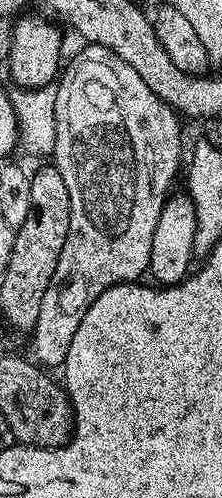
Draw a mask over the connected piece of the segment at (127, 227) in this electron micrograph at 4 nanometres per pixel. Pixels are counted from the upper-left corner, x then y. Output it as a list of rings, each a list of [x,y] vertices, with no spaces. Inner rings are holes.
[[[83,45],[83,50],[75,56],[74,62],[67,61],[65,63],[64,69],[61,71],[60,77],[57,79],[55,90],[55,122],[56,122],[56,138],[55,138],[55,148],[52,155],[52,164],[60,172],[60,176],[64,176],[64,184],[68,187],[68,200],[70,201],[70,227],[68,228],[68,240],[64,240],[64,248],[60,252],[60,260],[56,260],[56,272],[52,272],[52,280],[48,284],[48,292],[44,292],[44,300],[40,300],[40,316],[36,316],[36,324],[34,325],[32,331],[32,337],[34,337],[34,354],[33,357],[37,359],[43,367],[51,368],[50,366],[61,367],[65,363],[66,357],[68,356],[68,344],[72,344],[72,336],[76,336],[76,328],[80,328],[80,320],[84,320],[84,312],[89,306],[96,300],[96,296],[100,296],[108,288],[113,286],[119,286],[122,282],[138,282],[141,279],[141,274],[145,275],[149,271],[149,252],[152,251],[152,236],[156,229],[157,220],[160,218],[161,208],[165,204],[168,195],[171,193],[172,188],[170,185],[174,182],[174,177],[178,174],[178,165],[183,165],[184,154],[182,158],[182,126],[178,121],[180,121],[179,115],[170,105],[165,105],[161,99],[153,94],[152,90],[148,88],[148,85],[144,84],[144,80],[140,78],[139,73],[131,67],[131,65],[126,64],[124,60],[116,54],[116,52],[110,51],[106,47],[95,46],[95,45]]]

